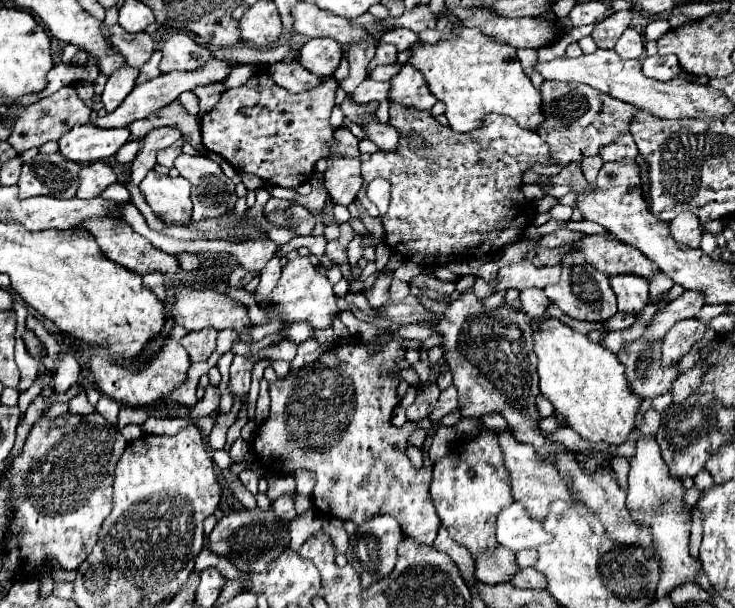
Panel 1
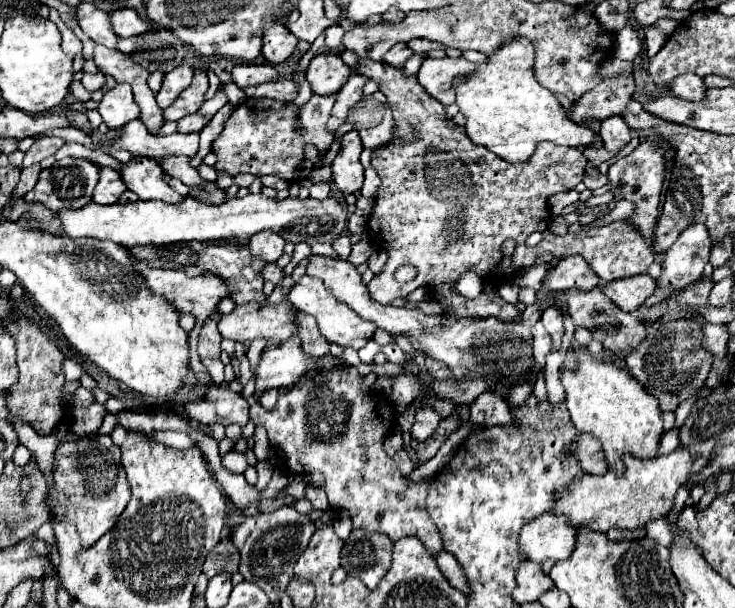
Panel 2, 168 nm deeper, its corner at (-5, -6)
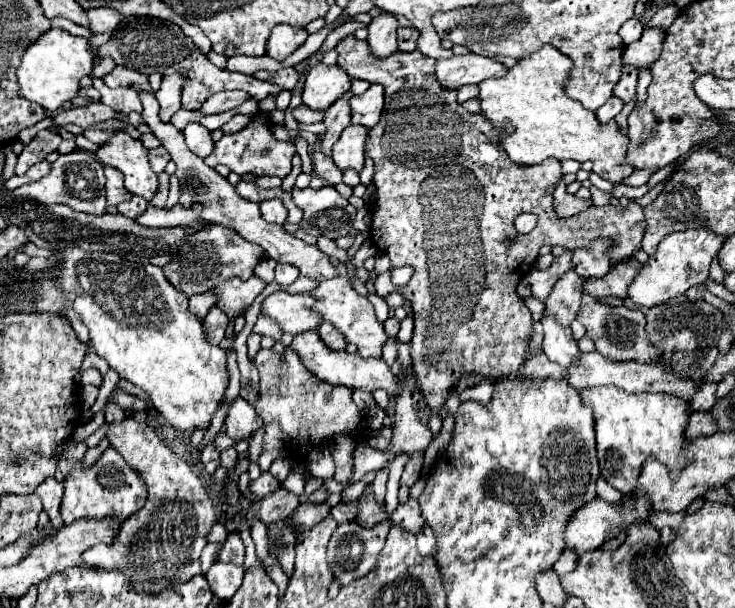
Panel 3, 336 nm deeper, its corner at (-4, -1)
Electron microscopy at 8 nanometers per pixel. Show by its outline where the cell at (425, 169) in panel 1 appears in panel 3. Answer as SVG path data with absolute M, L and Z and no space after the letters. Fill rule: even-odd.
M347 36L343 38L339 44L337 44L337 52L339 52L339 58L337 58L337 64L341 68L345 68L345 72L351 76L351 78L361 78L361 80L367 80L367 82L377 82L385 88L385 110L381 114L381 122L377 124L377 128L369 130L369 136L367 136L367 144L365 144L365 154L371 156L375 160L375 176L373 176L373 184L377 188L377 200L373 202L371 206L371 216L373 216L373 222L371 222L371 240L375 244L377 250L381 250L383 254L389 256L391 260L391 266L413 266L415 274L411 278L411 282L407 286L393 286L391 282L391 272L383 272L377 276L375 280L375 292L385 298L387 294L391 292L399 292L403 294L407 300L413 302L413 310L415 310L415 330L413 330L413 346L411 346L411 356L413 356L413 374L419 382L419 388L423 392L423 396L427 398L427 404L431 406L433 412L439 412L443 402L449 398L449 390L453 388L453 382L457 382L459 374L463 372L477 372L477 374L485 374L485 376L493 376L493 378L499 378L499 376L509 376L513 372L517 372L525 360L525 352L527 352L527 346L531 342L531 332L533 332L533 320L531 320L531 312L529 308L523 304L523 300L517 296L517 284L519 280L527 274L527 268L531 268L537 260L537 250L545 244L549 246L565 246L567 250L575 250L575 248L587 248L591 246L595 240L599 238L611 238L611 246L607 250L607 258L611 264L617 264L617 262L625 262L629 258L633 258L633 254L637 250L641 250L641 240L643 240L643 234L645 234L645 214L643 214L643 208L637 204L637 202L629 202L627 208L623 208L621 204L613 206L613 204L605 204L605 206L599 206L599 208L591 208L591 210L585 210L581 214L575 214L571 218L557 218L555 210L553 210L553 192L556 184L563 178L563 172L561 172L561 162L555 160L555 158L549 158L541 164L535 164L535 166L521 166L521 164L515 164L515 162L509 162L509 156L505 154L505 150L501 150L501 146L497 146L497 134L493 134L493 128L489 126L489 122L485 122L485 118L481 118L481 114L471 114L467 112L459 102L457 102L457 96L453 90L441 90L441 86L437 86L437 78L433 78L433 66L435 66L435 60L433 58L427 58L419 52L395 52L387 58L379 58L379 56L373 56L373 52L369 50L367 42L365 40L357 40L355 36ZM519 214L535 214L539 216L537 218L537 228L529 234L519 234L515 230L515 218ZM511 238L513 240L513 246L507 248L505 246L505 240Z

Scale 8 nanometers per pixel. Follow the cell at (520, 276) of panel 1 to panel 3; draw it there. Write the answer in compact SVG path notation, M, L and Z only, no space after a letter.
M609 240L593 242L591 248L581 248L573 250L571 258L571 270L575 270L581 278L603 278L611 264L605 258L605 250L609 246Z

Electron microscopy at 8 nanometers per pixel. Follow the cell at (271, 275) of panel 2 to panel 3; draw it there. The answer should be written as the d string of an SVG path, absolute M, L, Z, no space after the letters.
M277 264L275 268L275 282L281 286L289 286L297 280L299 270L295 266L285 266L285 264Z

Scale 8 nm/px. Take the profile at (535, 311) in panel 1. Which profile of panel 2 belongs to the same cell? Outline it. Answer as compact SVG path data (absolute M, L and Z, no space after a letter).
M554 307L544 309L542 313L542 323L548 331L548 335L552 337L552 351L558 351L562 345L562 337L564 337L564 325L562 325L562 313Z

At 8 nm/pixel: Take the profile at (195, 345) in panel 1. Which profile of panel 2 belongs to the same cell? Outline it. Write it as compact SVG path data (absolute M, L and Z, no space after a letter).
M206 319L198 337L198 355L202 363L222 363L220 341L222 341L222 335L218 335L216 319Z

